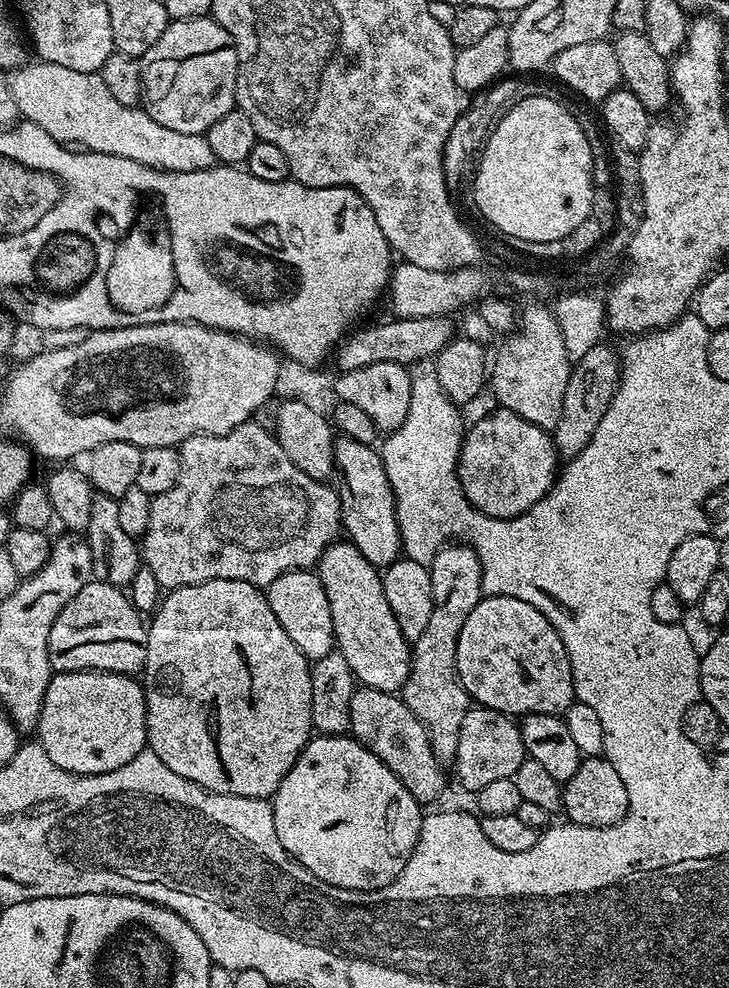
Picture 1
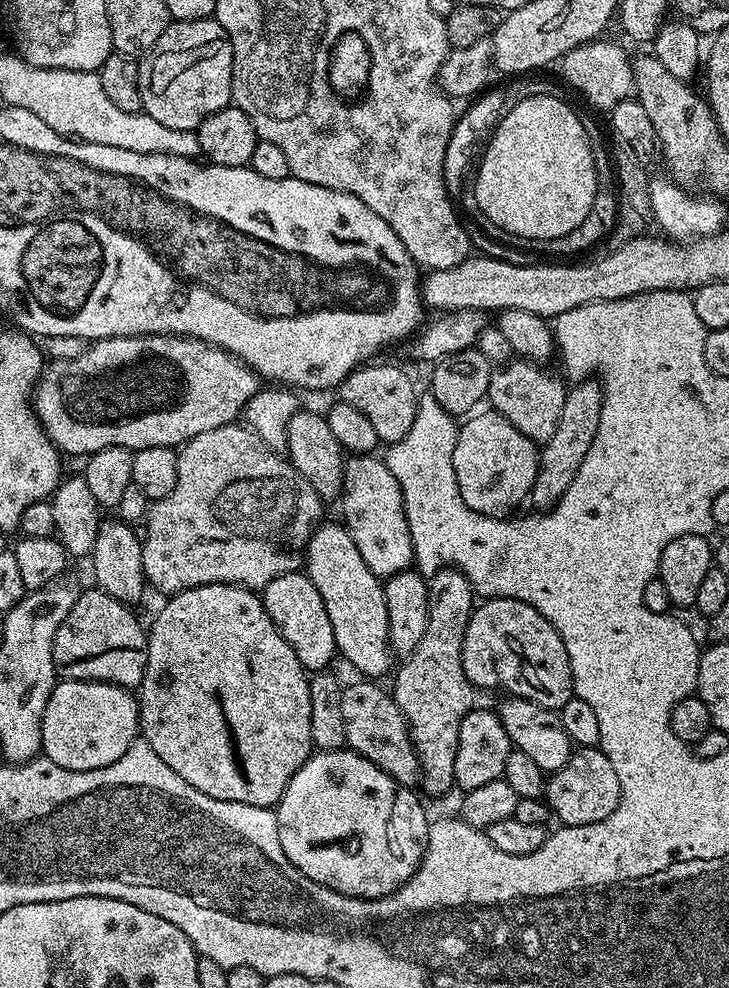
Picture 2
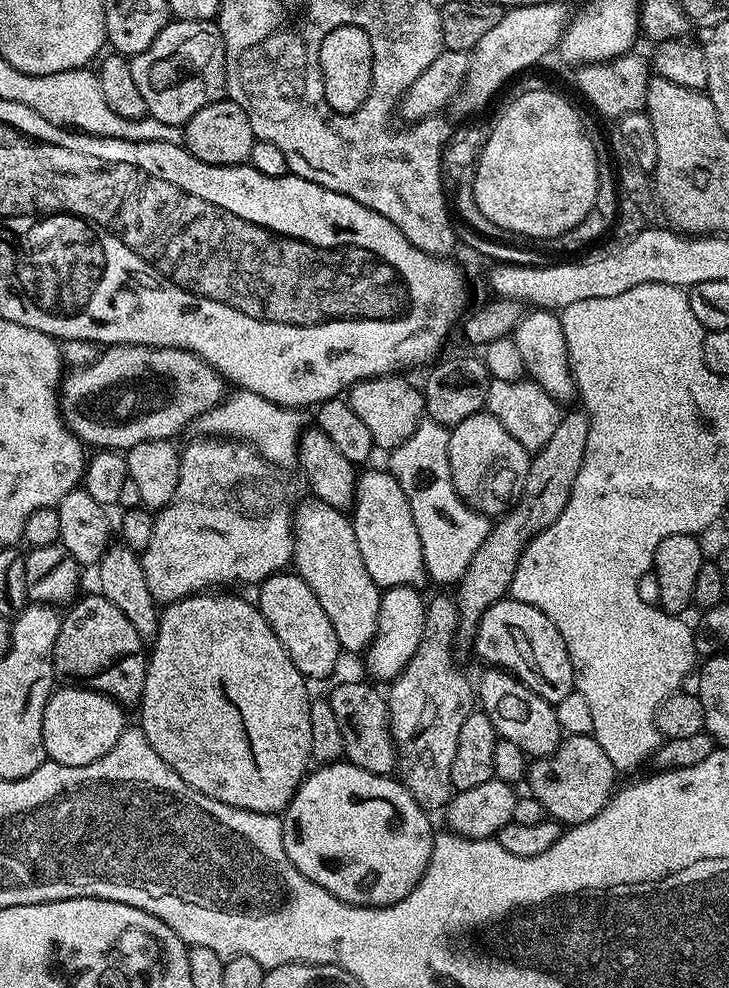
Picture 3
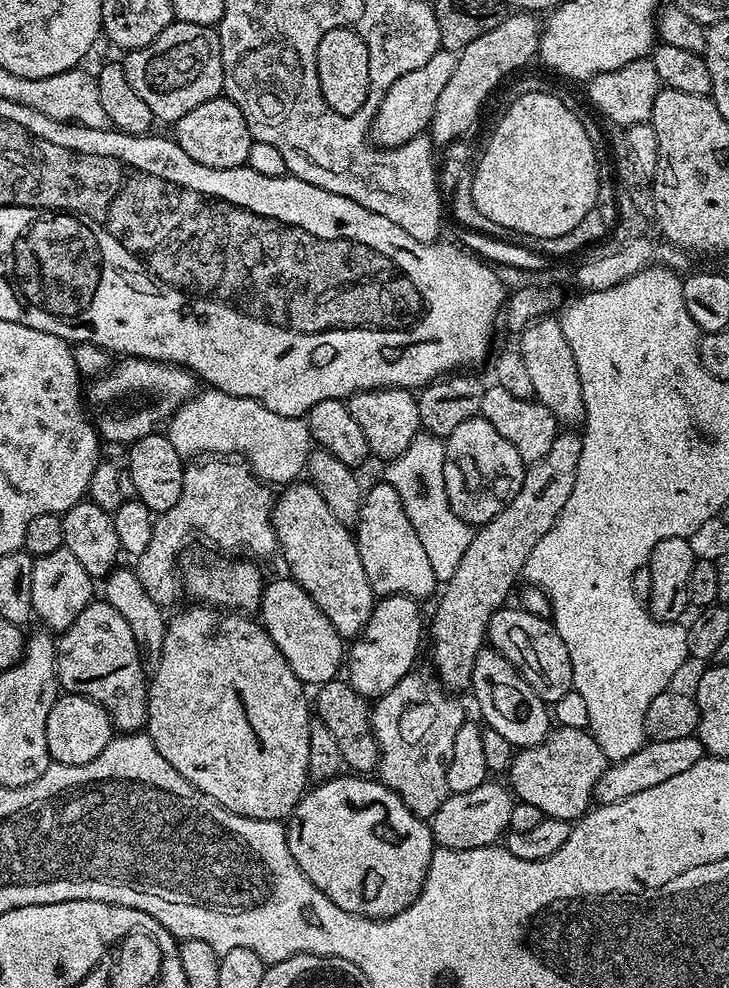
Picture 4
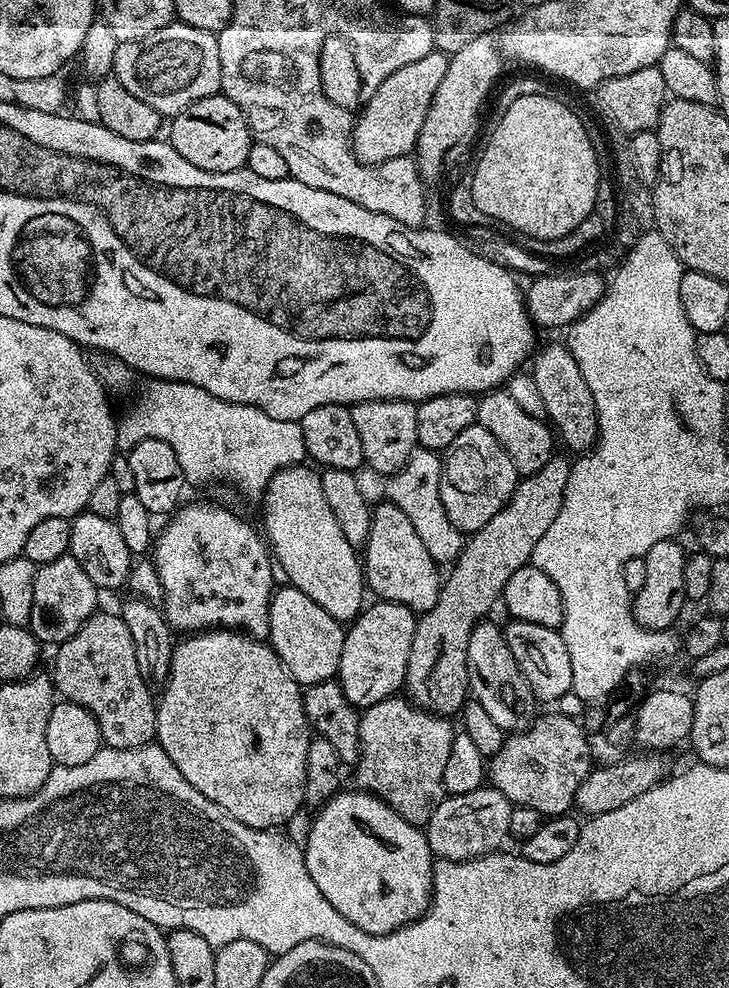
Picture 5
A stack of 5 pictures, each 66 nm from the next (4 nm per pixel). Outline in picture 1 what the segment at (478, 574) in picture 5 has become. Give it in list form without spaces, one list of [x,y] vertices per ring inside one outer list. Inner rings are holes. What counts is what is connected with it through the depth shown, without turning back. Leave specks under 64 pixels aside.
[[[604,342],[595,344],[572,365],[572,373],[566,382],[566,398],[562,398],[562,418],[558,418],[558,426],[551,433],[552,442],[561,457],[574,457],[587,446],[620,384],[621,357],[617,349],[615,352],[606,345]]]

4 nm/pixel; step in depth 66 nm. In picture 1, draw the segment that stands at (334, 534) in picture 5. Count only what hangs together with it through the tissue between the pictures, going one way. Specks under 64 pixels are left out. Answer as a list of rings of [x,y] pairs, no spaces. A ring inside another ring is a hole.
[[[340,538],[324,549],[314,571],[326,590],[326,599],[330,602],[330,618],[334,618],[336,635],[335,647],[342,654],[342,658],[350,662],[353,676],[363,687],[399,693],[410,674],[412,650],[410,642],[398,626],[398,618],[394,618],[394,610],[390,610],[390,602],[386,602],[386,590],[382,590],[381,569],[366,562],[366,558],[362,558],[362,550],[358,550],[347,539]]]

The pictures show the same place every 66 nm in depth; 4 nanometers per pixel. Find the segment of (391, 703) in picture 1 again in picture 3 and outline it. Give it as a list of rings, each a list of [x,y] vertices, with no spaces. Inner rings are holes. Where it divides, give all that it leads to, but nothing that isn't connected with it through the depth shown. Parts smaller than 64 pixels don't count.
[[[348,680],[340,684],[326,699],[338,718],[338,727],[342,730],[344,756],[347,763],[362,766],[379,776],[389,775],[397,767],[396,744],[392,741],[392,729],[388,726],[388,701],[383,691],[379,692],[371,683],[359,684]],[[369,684],[369,685],[368,685]],[[392,768],[392,769],[391,769]]]

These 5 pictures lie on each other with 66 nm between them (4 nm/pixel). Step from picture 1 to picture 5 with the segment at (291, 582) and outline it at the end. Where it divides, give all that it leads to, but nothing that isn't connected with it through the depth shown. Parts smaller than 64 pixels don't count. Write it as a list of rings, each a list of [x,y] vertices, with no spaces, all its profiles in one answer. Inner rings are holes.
[[[291,586],[277,587],[272,594],[270,602],[270,626],[268,627],[268,640],[278,658],[286,666],[286,670],[302,686],[326,682],[333,679],[339,673],[342,662],[342,646],[344,645],[345,625],[334,619],[314,598],[306,598],[302,590]]]

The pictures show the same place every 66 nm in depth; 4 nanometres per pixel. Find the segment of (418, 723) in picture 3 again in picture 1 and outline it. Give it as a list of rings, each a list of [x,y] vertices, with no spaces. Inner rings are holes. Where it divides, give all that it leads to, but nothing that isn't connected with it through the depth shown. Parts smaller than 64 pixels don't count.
[[[449,542],[437,552],[430,565],[430,586],[434,610],[422,638],[411,645],[412,665],[402,689],[402,699],[413,714],[430,729],[432,749],[442,762],[455,761],[462,718],[466,718],[470,697],[456,673],[458,634],[470,610],[482,599],[482,570],[476,551],[464,542]]]

